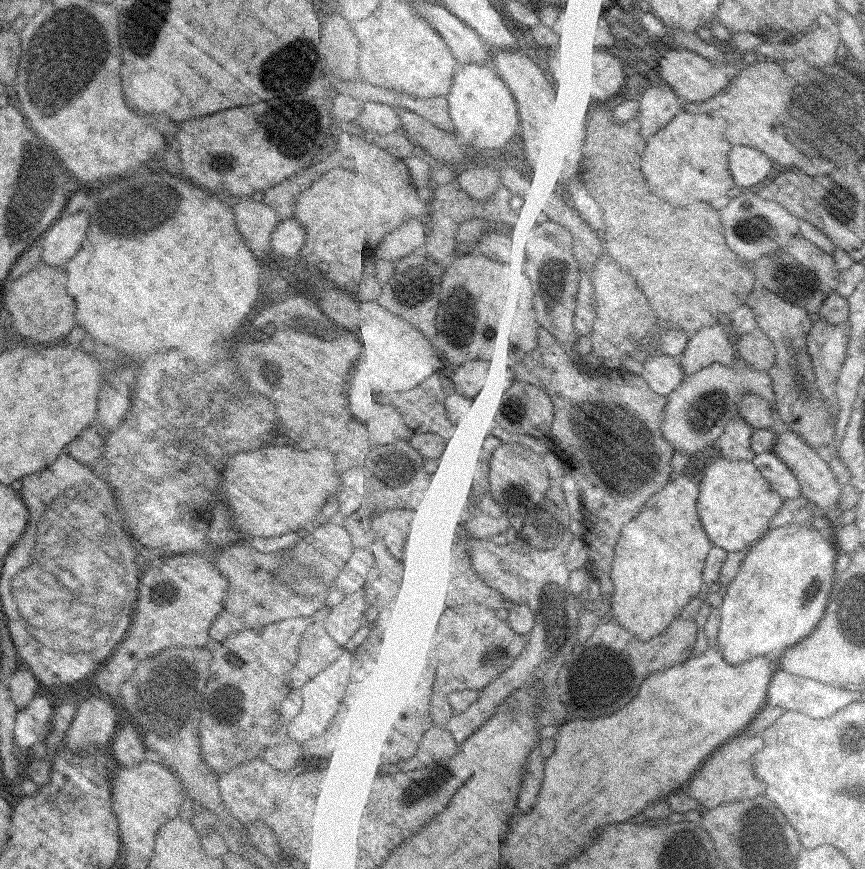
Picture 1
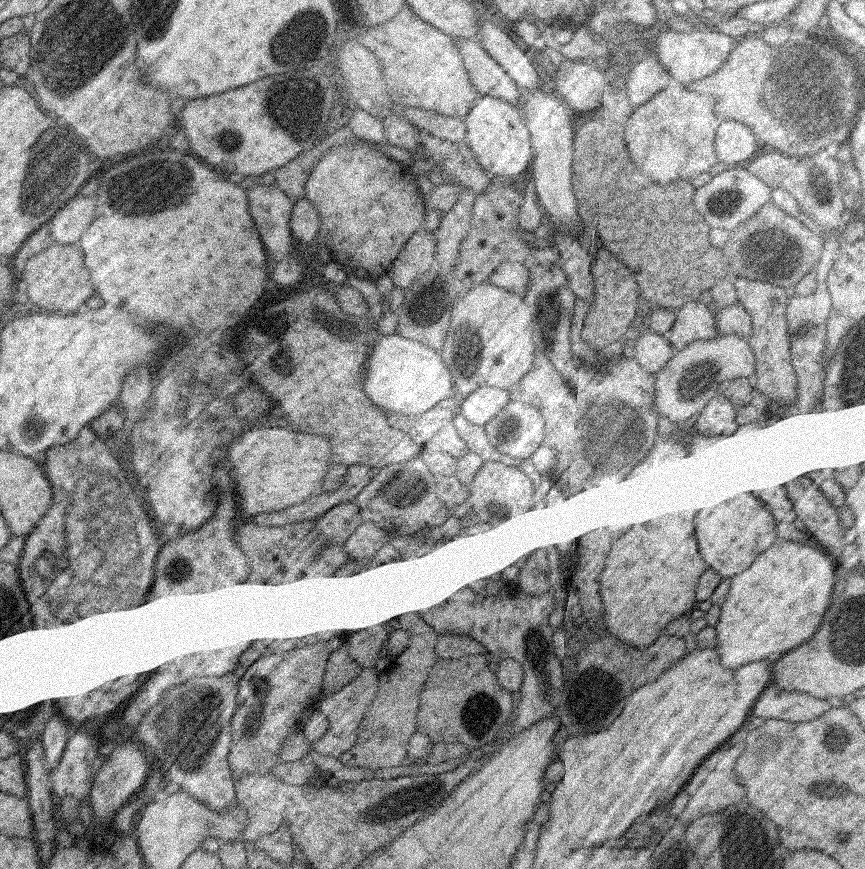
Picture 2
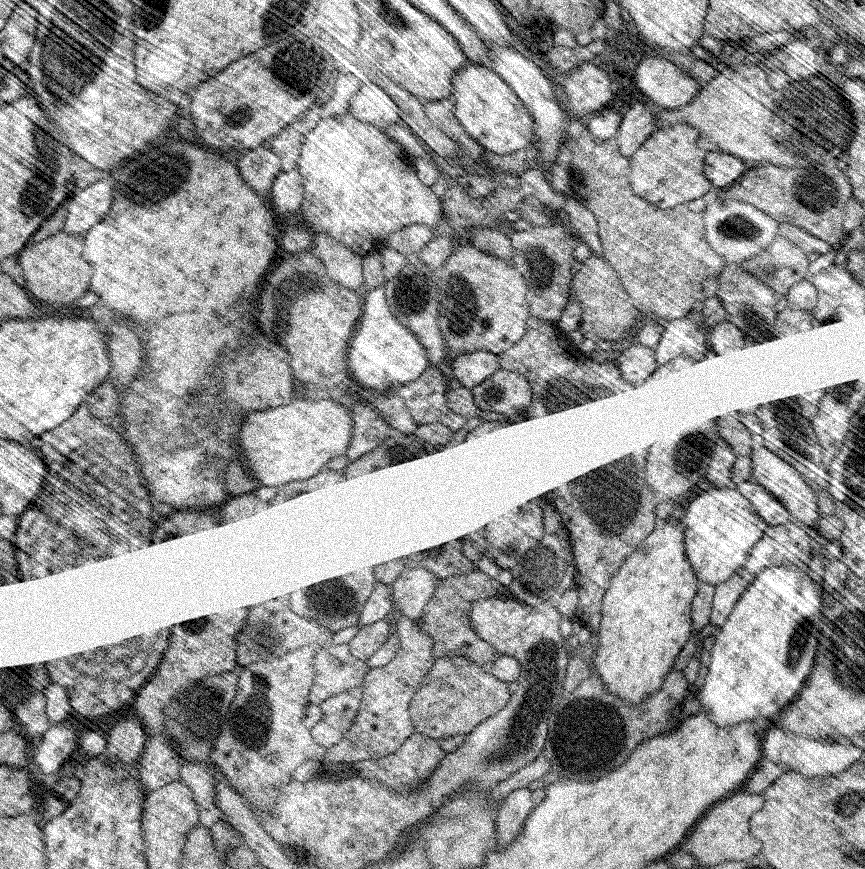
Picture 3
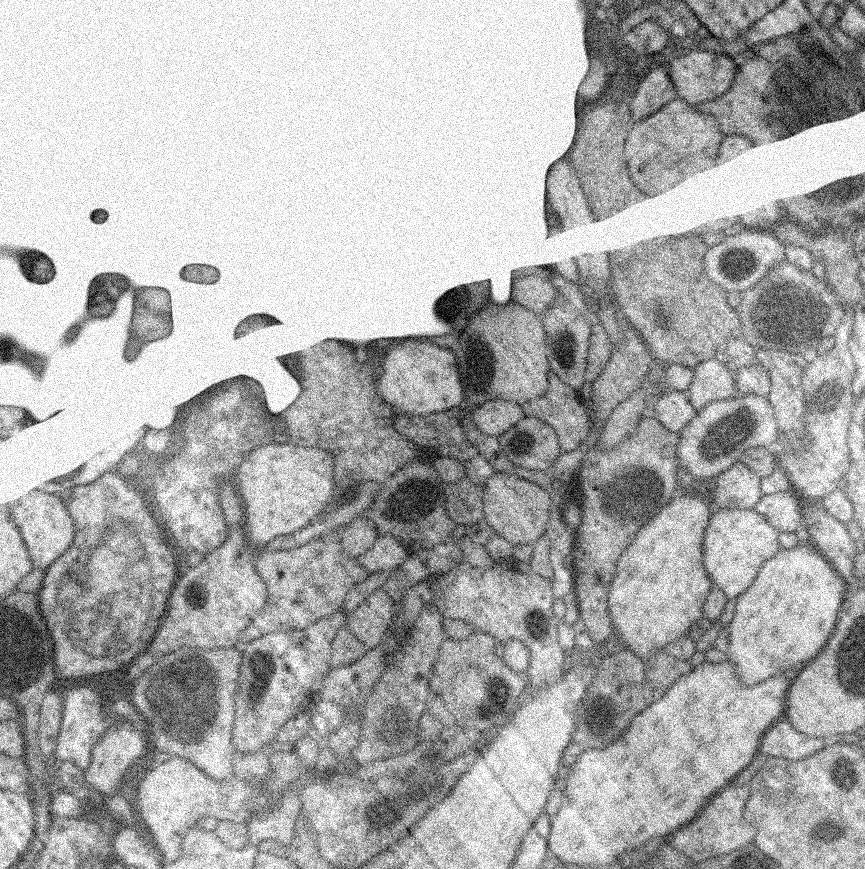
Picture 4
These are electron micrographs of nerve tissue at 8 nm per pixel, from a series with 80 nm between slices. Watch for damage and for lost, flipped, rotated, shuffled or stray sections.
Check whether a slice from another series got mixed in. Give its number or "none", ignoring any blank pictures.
none

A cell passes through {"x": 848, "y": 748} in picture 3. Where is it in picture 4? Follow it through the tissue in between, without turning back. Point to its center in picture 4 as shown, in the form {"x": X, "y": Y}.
{"x": 783, "y": 741}

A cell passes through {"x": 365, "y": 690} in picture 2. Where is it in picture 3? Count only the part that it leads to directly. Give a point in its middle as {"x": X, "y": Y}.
{"x": 339, "y": 712}

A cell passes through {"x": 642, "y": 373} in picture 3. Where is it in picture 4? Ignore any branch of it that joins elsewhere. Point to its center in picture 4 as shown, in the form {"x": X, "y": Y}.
{"x": 674, "y": 410}

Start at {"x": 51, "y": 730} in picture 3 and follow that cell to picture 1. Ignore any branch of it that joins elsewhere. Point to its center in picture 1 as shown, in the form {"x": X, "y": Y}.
{"x": 32, "y": 724}

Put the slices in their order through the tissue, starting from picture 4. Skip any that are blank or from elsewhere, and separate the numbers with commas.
4, 2, 1, 3

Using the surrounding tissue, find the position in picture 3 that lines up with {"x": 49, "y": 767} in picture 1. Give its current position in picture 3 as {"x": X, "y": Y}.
{"x": 79, "y": 792}

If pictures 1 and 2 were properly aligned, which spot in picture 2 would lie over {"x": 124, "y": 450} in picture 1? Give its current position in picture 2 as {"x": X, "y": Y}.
{"x": 141, "y": 426}

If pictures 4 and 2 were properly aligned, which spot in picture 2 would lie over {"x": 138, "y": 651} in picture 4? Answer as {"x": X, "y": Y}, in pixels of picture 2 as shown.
{"x": 139, "y": 681}

